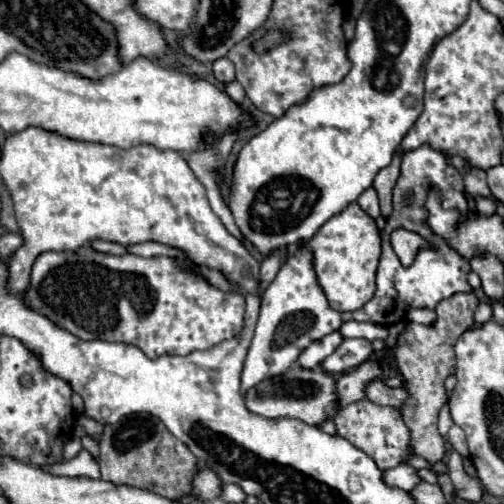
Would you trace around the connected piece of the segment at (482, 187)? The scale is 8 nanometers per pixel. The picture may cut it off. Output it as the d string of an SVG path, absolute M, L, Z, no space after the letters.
M469 166L467 172L463 172L463 182L465 182L465 190L471 196L489 196L491 190L487 186L487 178L485 178L485 170Z

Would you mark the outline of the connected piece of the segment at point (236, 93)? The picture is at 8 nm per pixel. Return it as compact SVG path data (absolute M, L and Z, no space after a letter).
M237 80L225 84L225 92L227 92L227 94L229 94L237 104L241 104L243 98L245 98L245 90L243 90L243 86L241 86Z

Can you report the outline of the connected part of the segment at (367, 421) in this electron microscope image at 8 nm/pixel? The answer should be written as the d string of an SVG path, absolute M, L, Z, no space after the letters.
M361 400L361 402L353 402L353 404L345 406L343 410L339 410L335 414L333 422L337 426L337 434L341 438L349 440L359 450L363 450L369 458L373 458L379 470L393 468L393 466L401 464L411 454L411 450L409 450L409 430L407 430L397 408L377 406L369 400Z

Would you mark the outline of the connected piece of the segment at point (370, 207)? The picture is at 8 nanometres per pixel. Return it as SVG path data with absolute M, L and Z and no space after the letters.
M367 188L361 198L357 200L357 204L371 216L371 218L379 218L381 212L379 212L379 198L377 198L377 190L375 188Z

